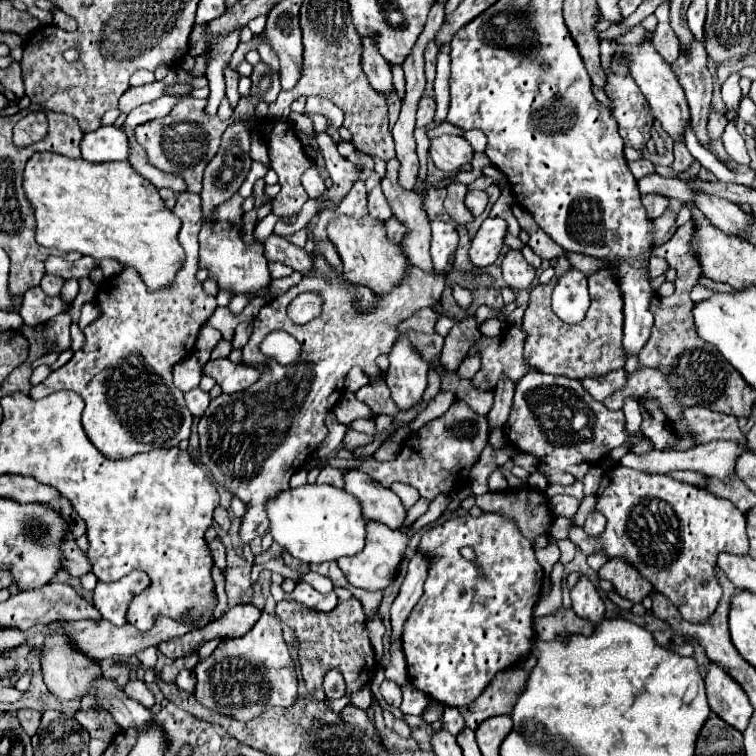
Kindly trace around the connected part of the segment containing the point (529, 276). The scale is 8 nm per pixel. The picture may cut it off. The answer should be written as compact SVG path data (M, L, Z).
M509 250L503 258L503 280L513 290L525 290L535 280L537 272L527 264L523 254L519 250Z

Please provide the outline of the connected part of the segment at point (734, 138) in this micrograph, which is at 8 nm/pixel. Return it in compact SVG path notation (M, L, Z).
M733 120L727 121L722 139L729 157L739 165L749 166L751 159L747 153L745 141Z

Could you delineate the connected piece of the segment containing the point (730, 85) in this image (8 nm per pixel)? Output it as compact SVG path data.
M733 73L722 85L721 96L728 110L738 108L741 99L740 78L741 75L739 73Z

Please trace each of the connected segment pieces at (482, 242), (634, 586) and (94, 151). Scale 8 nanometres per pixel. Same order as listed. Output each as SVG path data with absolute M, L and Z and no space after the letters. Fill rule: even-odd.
M489 216L483 220L469 248L469 258L475 264L475 268L485 268L497 260L503 248L505 234L507 234L507 222L503 218Z
M625 558L609 560L599 570L599 578L609 580L615 586L615 590L631 602L641 602L653 588L651 582L645 580Z
M101 126L95 132L87 132L81 138L81 156L87 162L111 162L127 160L129 142L123 130L115 126Z

